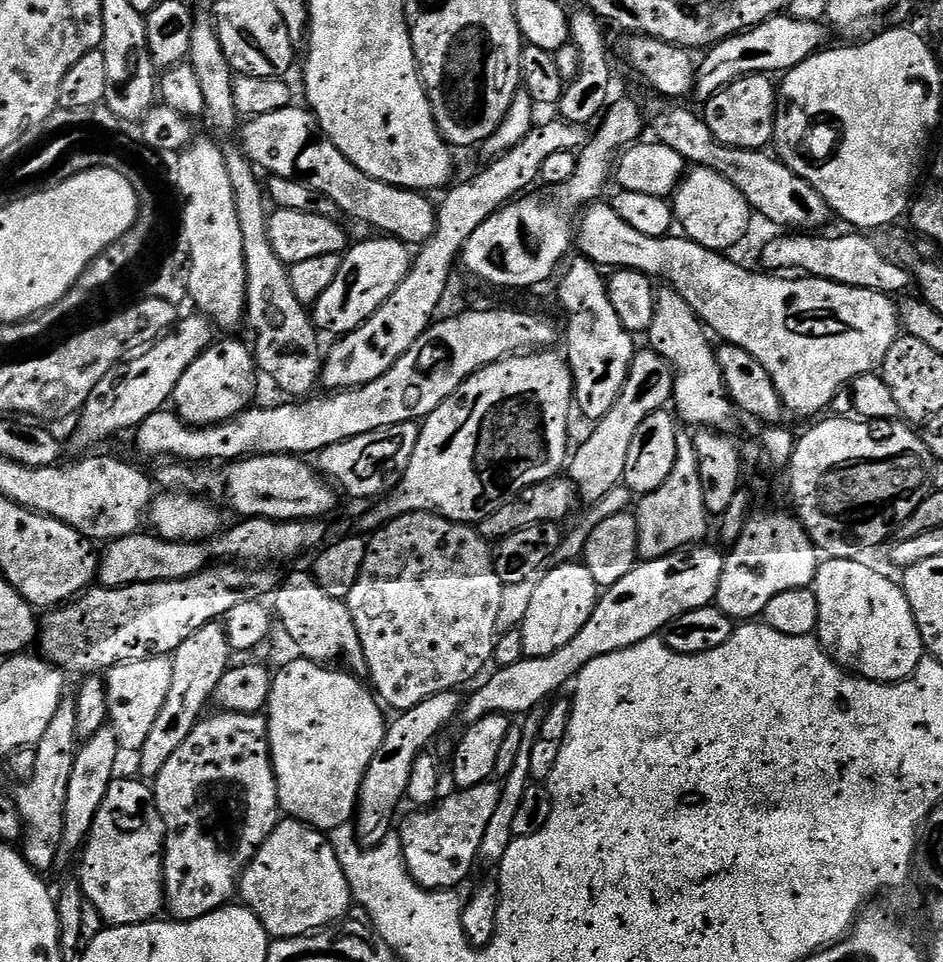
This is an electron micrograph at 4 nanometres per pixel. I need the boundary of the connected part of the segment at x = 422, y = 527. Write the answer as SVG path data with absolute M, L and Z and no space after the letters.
M411 512L377 528L367 537L367 542L366 562L362 562L358 582L354 582L354 590L350 590L346 603L348 609L354 614L354 626L358 626L358 638L362 642L362 650L368 663L367 675L372 676L370 684L375 695L389 709L396 708L395 711L401 713L418 706L418 702L426 702L426 698L434 694L463 689L463 684L470 683L487 664L490 664L492 651L498 639L496 627L500 624L500 611L504 608L506 586L496 573L496 567L492 561L494 552L489 541L485 540L475 527L456 524L445 516L437 516L435 512Z

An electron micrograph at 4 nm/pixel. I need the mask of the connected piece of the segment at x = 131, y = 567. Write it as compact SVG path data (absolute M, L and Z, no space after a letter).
M155 534L123 536L111 541L98 556L98 580L105 588L125 588L128 584L149 584L181 580L209 567L208 544L183 540L162 540Z

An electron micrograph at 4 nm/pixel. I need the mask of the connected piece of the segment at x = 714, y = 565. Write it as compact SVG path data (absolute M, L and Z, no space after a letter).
M704 547L679 548L662 558L637 563L630 574L626 574L626 578L603 589L594 606L594 614L590 614L590 622L586 622L586 626L582 626L582 630L578 630L575 638L566 642L562 650L525 658L514 662L514 666L497 667L496 673L469 700L467 697L462 708L463 723L473 724L497 714L515 718L535 713L536 707L547 696L555 697L555 692L563 684L571 685L576 675L587 664L594 662L594 658L626 650L646 638L663 633L666 625L674 622L674 618L690 610L709 607L716 599L718 582L724 573L725 553L719 547Z

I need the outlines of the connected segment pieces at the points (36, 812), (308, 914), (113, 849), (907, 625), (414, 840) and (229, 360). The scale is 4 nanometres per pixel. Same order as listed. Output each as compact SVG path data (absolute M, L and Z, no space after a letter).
M65 698L60 702L60 708L46 726L46 734L42 734L37 751L37 764L33 774L25 779L21 788L14 792L16 809L20 812L22 821L22 855L30 867L41 874L56 864L56 852L61 851L62 814L66 814L66 789L70 787L70 774L74 770L74 758L78 751L76 739L76 701Z
M289 816L281 819L276 829L268 835L268 841L248 863L248 869L240 878L239 891L242 896L244 892L243 907L250 909L260 919L269 937L277 940L306 936L335 925L345 919L343 916L347 914L348 907L354 904L346 874L338 862L338 854L334 854L331 839L319 829Z
M143 779L113 780L88 835L88 842L82 849L84 861L80 864L78 883L87 903L102 914L105 925L145 924L159 917L164 908L164 823L156 805L153 789Z
M828 558L817 567L816 579L814 581L814 591L818 598L818 622L816 623L816 632L820 644L824 647L824 651L840 665L841 668L847 670L849 673L862 676L865 680L876 680L880 684L899 684L900 681L908 679L914 674L914 670L918 666L918 662L926 654L926 649L920 631L916 625L914 614L910 610L910 602L906 598L903 587L899 583L896 584L888 576L883 576L876 568L871 568L868 564L863 564L863 559L849 558L846 560L838 560L835 558Z
M496 782L452 790L430 808L412 810L398 824L404 864L412 881L425 890L456 890L480 860L482 834L498 808L501 785Z
M217 339L178 378L171 403L177 416L197 428L209 428L211 424L222 424L253 407L256 396L256 357L253 349L240 340Z

